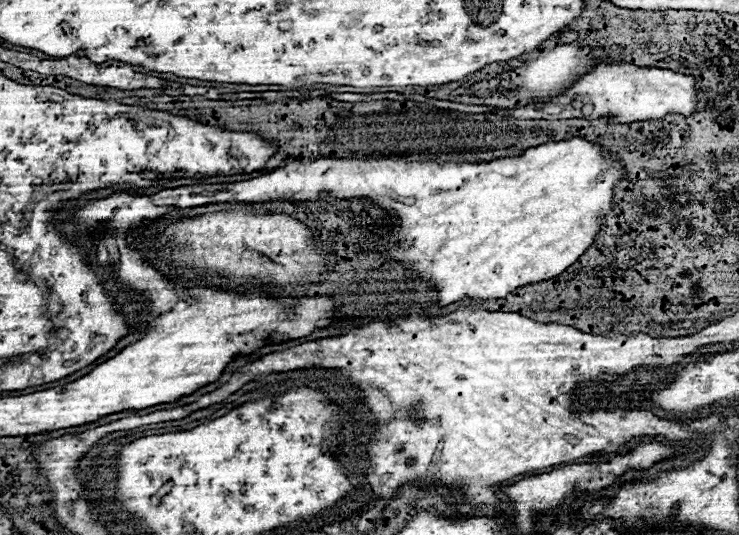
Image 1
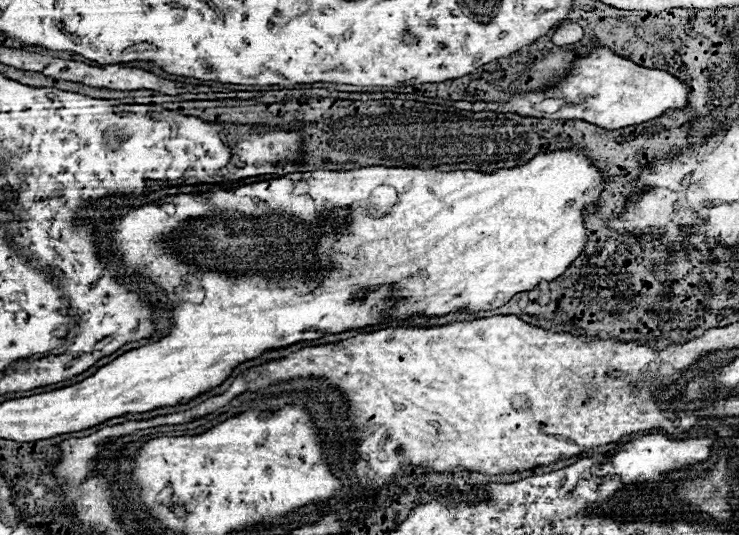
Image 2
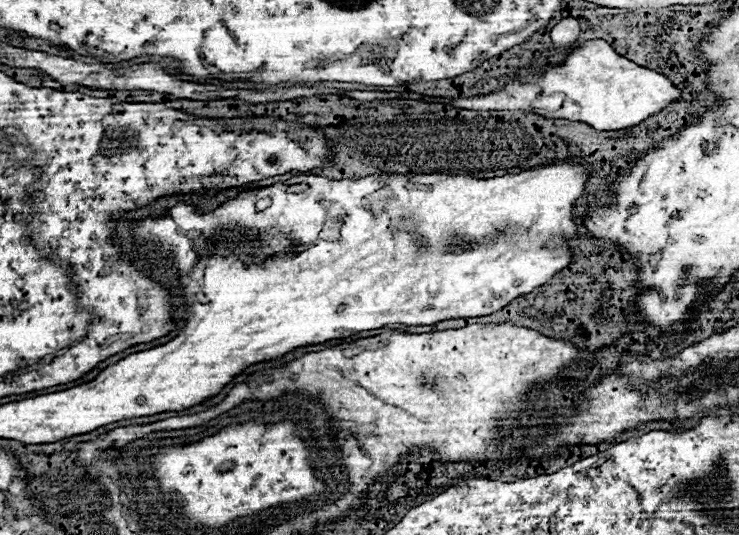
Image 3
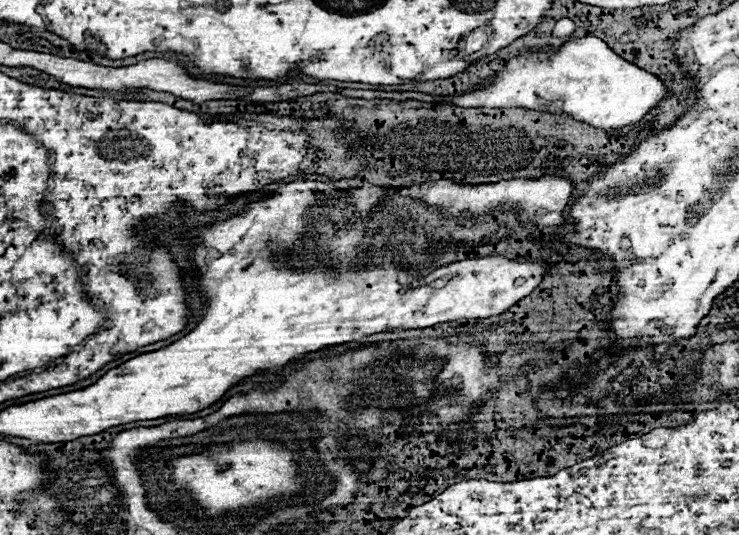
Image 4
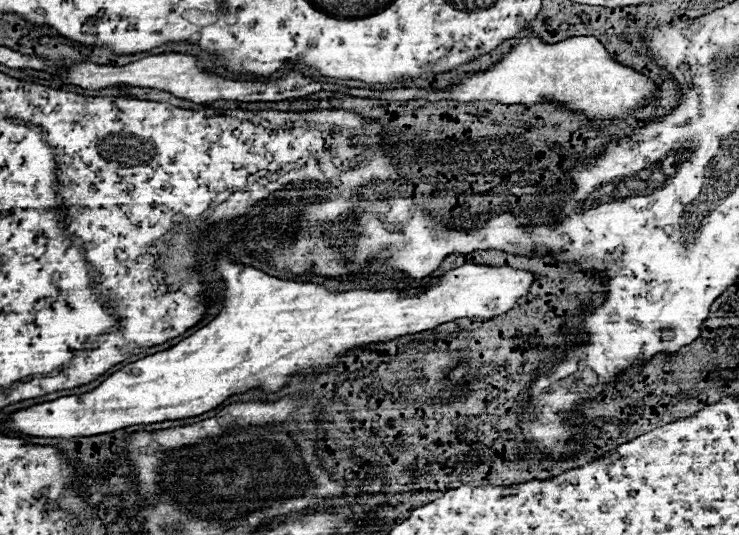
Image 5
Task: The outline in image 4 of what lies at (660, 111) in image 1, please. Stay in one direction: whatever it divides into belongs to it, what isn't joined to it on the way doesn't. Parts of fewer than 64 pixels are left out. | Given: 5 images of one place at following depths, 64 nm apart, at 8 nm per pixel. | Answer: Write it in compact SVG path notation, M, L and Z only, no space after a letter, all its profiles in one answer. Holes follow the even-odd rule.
M586 36L566 42L556 52L528 52L506 64L506 68L482 92L470 96L452 96L452 104L462 108L528 108L540 110L538 96L562 98L564 106L558 110L582 120L600 130L622 128L640 122L652 108L670 96L664 82L616 56L600 38Z

